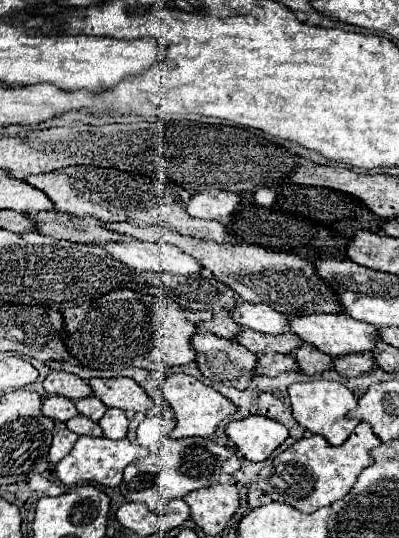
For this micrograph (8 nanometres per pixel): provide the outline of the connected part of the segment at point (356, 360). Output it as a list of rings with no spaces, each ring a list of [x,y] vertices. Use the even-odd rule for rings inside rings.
[[[369,353],[363,355],[343,355],[343,357],[333,357],[333,367],[341,377],[357,377],[361,373],[367,373],[375,367],[375,361]]]

